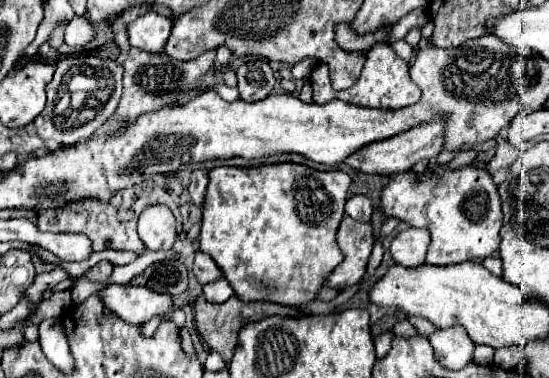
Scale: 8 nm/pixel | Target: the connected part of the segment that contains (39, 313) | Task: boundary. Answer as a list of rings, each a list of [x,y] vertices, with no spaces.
[[[72,290],[54,292],[48,300],[42,302],[42,306],[36,310],[34,316],[26,318],[26,322],[40,324],[40,322],[46,320],[46,318],[56,318],[56,316],[60,316],[60,314],[66,310],[66,306],[70,306],[70,292],[72,292]]]

